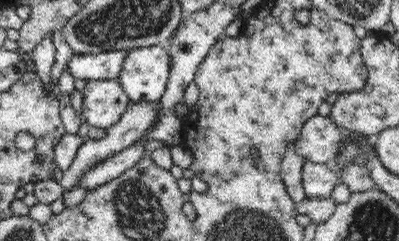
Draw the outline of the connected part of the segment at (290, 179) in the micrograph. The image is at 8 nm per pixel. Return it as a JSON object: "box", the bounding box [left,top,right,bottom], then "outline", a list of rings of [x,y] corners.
{"box":[281,141,307,203],"outline":[[[297,141],[287,143],[287,151],[285,151],[283,163],[281,163],[281,175],[283,175],[283,185],[285,185],[291,201],[301,203],[307,199],[307,193],[303,187],[305,159],[295,153],[295,145],[297,145]]]}

